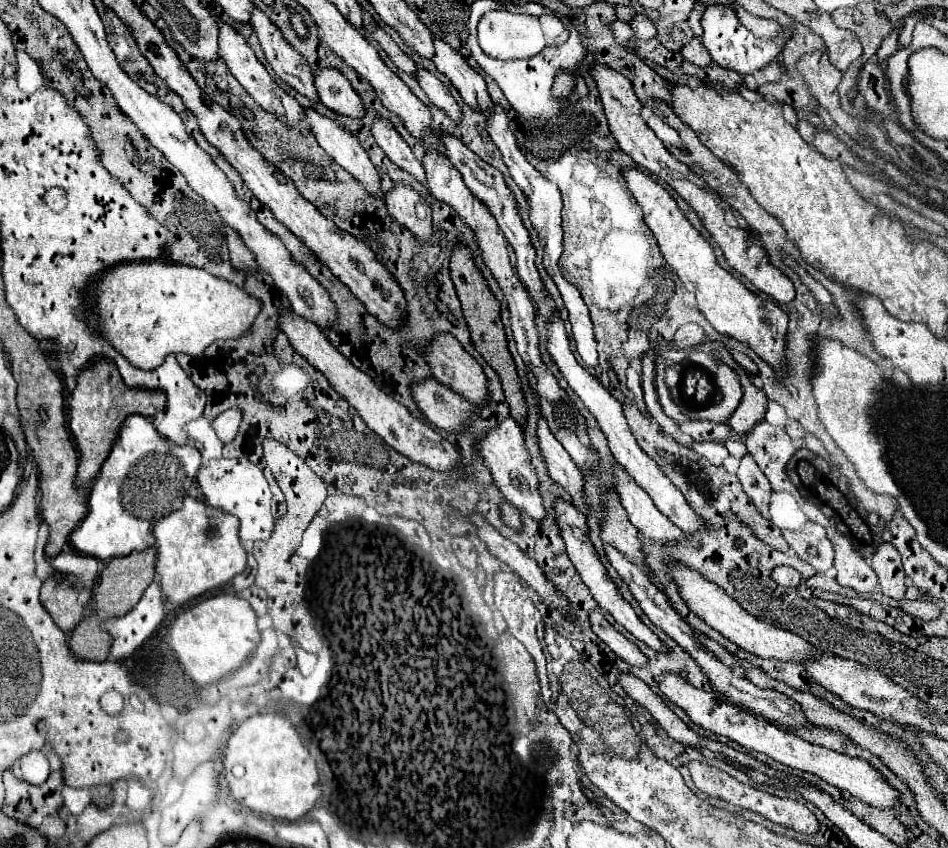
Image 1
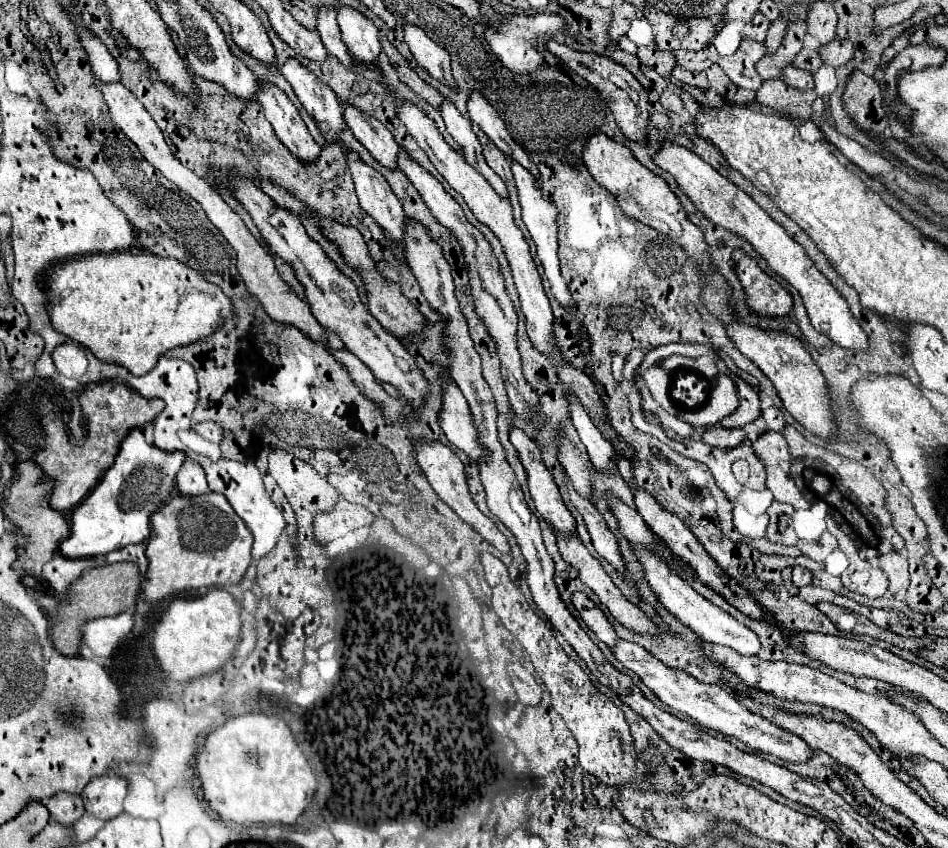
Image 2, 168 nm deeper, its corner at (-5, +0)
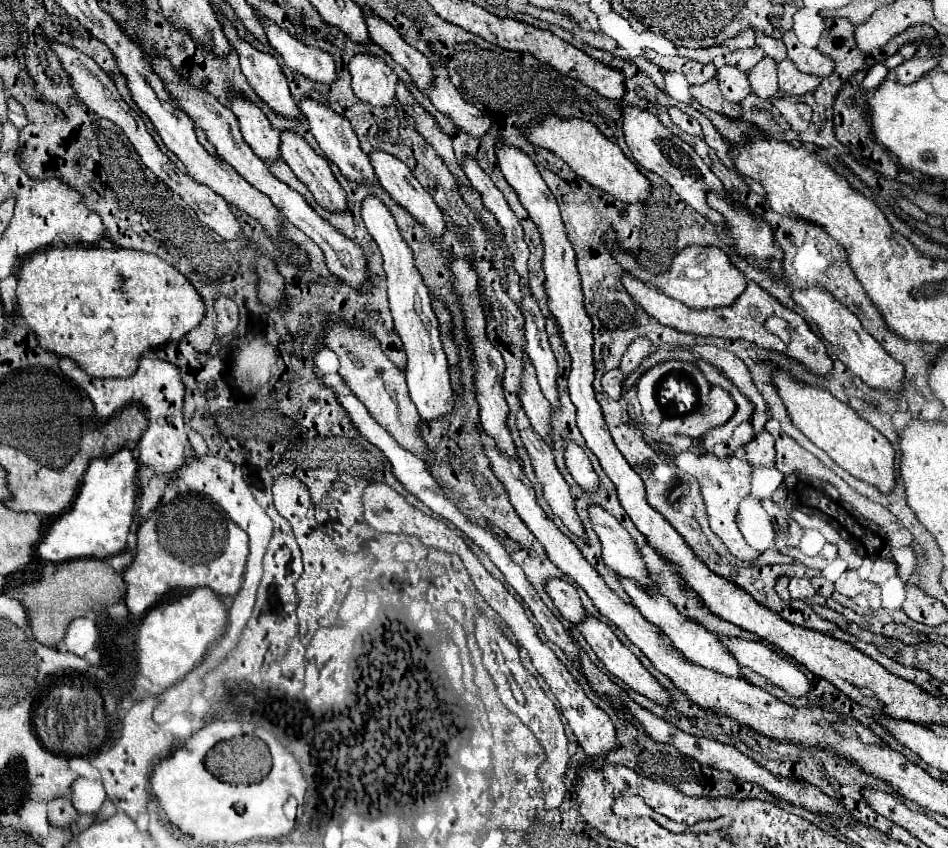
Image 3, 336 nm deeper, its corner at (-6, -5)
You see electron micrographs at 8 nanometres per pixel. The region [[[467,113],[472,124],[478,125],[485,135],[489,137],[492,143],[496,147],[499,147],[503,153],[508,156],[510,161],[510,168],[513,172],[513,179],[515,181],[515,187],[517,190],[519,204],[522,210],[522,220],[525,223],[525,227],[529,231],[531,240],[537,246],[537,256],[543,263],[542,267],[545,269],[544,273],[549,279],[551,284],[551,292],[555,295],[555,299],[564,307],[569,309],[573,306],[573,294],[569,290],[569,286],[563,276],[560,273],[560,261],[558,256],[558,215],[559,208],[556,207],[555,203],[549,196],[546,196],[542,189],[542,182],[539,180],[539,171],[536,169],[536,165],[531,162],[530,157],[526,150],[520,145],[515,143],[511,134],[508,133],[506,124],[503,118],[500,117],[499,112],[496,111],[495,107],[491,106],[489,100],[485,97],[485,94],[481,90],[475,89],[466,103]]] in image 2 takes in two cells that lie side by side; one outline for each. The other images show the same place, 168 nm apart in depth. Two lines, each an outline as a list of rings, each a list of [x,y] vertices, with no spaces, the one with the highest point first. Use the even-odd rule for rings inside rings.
[[[475,89],[469,95],[466,106],[466,115],[469,116],[472,124],[478,125],[492,143],[499,147],[508,158],[526,167],[534,177],[540,178],[539,171],[536,169],[536,165],[531,162],[526,150],[515,143],[511,134],[508,133],[503,118],[500,117],[495,107],[491,106],[481,90]]]
[[[508,158],[508,160],[510,161],[510,168],[513,172],[513,179],[515,181],[518,200],[522,210],[522,220],[529,231],[531,240],[537,246],[536,253],[541,263],[543,263],[542,267],[545,269],[545,276],[547,276],[551,284],[551,292],[555,295],[555,299],[557,299],[562,307],[569,309],[574,304],[573,294],[560,273],[560,261],[558,256],[559,208],[556,207],[549,196],[544,194],[542,182],[539,178],[534,177],[531,171],[528,171],[526,167],[523,167],[523,165],[520,165],[517,161],[510,158]]]

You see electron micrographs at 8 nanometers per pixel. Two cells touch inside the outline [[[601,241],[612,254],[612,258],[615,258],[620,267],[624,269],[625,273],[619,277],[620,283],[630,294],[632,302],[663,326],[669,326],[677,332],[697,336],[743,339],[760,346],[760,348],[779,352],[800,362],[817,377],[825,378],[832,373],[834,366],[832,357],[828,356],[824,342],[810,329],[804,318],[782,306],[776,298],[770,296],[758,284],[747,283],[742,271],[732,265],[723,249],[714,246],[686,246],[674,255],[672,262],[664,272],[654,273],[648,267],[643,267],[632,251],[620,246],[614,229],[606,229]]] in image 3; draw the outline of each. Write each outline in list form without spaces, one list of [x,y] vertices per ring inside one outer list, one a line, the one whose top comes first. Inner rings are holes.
[[[606,229],[601,241],[612,254],[612,258],[619,262],[625,273],[646,283],[648,287],[663,292],[674,300],[679,300],[688,308],[702,310],[732,306],[747,287],[744,274],[732,265],[727,253],[721,248],[699,245],[686,246],[674,255],[672,262],[664,272],[654,273],[648,267],[643,267],[632,251],[620,246],[614,229]]]
[[[623,273],[619,278],[623,288],[630,294],[632,302],[663,326],[697,336],[743,339],[760,348],[779,352],[800,362],[817,377],[825,378],[833,371],[833,360],[826,353],[824,342],[810,329],[804,318],[782,306],[776,298],[770,296],[766,290],[754,282],[747,283],[746,290],[732,306],[696,310],[688,308],[679,300],[674,300],[663,292],[648,287],[646,283],[633,278],[629,273]]]

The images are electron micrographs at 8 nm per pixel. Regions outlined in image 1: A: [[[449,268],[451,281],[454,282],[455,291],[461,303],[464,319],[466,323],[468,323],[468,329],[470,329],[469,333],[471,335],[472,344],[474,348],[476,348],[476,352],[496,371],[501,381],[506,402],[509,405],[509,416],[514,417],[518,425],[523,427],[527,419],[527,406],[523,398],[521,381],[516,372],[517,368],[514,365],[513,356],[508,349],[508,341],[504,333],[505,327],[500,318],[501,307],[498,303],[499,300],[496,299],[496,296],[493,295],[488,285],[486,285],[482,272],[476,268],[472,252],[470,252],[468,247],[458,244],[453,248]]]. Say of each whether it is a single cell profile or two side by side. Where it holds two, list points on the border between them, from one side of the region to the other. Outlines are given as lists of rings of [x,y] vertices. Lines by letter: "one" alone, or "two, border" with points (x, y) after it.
A: one

